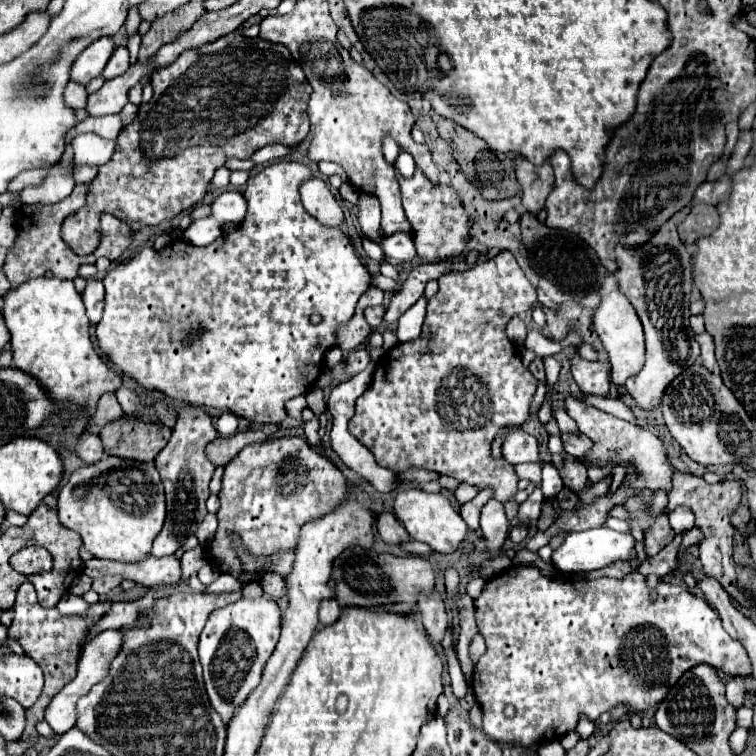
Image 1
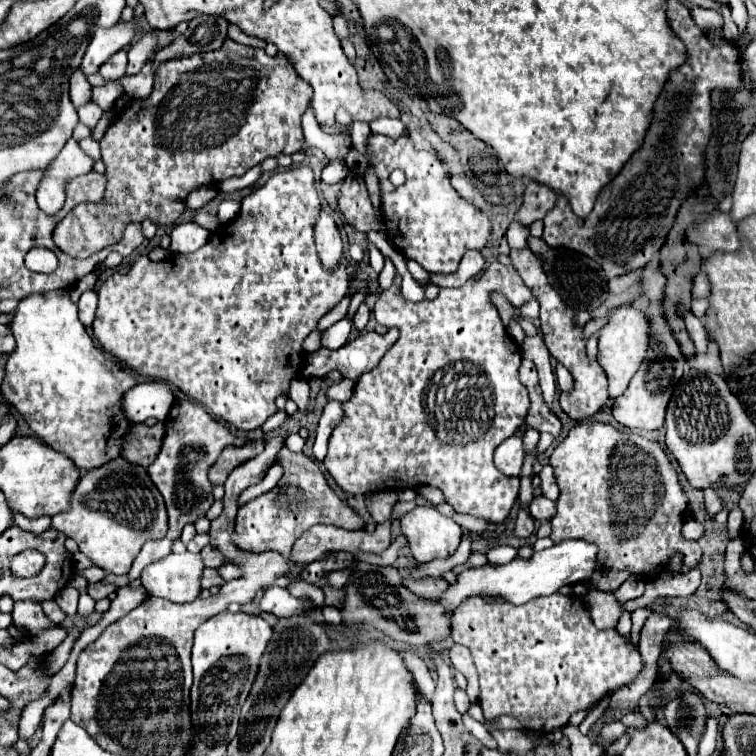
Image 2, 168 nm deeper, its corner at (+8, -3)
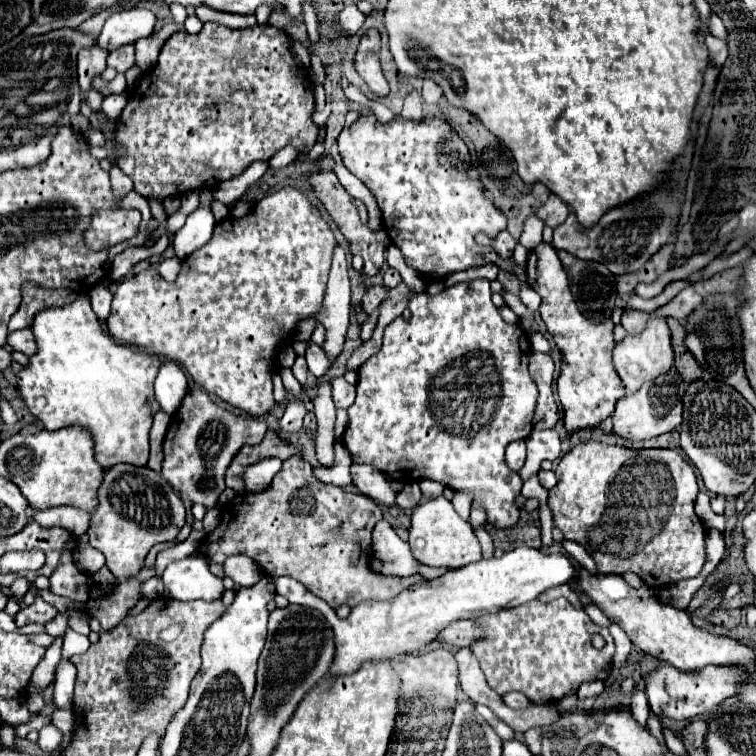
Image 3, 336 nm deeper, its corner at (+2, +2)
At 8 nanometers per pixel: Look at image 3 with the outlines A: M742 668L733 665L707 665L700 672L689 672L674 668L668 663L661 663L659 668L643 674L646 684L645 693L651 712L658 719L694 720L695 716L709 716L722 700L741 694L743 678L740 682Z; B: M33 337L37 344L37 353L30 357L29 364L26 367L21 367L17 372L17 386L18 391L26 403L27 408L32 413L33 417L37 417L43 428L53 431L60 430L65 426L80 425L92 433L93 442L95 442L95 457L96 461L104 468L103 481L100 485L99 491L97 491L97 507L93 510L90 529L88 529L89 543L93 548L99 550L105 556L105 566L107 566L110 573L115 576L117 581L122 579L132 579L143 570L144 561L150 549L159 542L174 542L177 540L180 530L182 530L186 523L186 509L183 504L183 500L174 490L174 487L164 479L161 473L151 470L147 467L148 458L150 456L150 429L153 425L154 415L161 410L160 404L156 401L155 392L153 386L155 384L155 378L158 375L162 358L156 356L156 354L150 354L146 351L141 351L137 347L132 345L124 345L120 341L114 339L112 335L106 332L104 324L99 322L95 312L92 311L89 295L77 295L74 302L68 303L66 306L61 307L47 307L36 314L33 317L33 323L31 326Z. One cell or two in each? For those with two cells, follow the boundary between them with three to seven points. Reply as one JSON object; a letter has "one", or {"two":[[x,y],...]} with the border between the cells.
{"A":"one","B":{"two":[[146,466],[123,462],[116,463],[105,471]]}}

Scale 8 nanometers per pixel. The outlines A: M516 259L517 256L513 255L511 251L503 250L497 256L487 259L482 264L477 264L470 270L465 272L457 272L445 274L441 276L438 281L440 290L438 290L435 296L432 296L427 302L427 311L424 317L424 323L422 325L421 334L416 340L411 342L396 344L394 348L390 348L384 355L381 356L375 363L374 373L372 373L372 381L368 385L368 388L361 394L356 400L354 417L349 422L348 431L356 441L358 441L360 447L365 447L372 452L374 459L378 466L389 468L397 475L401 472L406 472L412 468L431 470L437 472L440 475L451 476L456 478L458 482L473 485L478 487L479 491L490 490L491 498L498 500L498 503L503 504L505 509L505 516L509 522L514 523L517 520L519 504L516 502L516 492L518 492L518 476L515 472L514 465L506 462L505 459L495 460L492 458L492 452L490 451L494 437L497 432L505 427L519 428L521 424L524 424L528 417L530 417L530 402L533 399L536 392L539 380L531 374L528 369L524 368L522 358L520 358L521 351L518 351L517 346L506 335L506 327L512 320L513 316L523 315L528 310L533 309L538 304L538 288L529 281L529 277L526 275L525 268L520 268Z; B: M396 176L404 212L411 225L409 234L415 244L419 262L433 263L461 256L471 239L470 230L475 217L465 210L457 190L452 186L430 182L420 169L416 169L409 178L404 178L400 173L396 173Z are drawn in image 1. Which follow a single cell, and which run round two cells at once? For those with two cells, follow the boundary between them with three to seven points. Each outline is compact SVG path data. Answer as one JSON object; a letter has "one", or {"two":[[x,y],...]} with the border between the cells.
{"A":"one","B":"one"}

